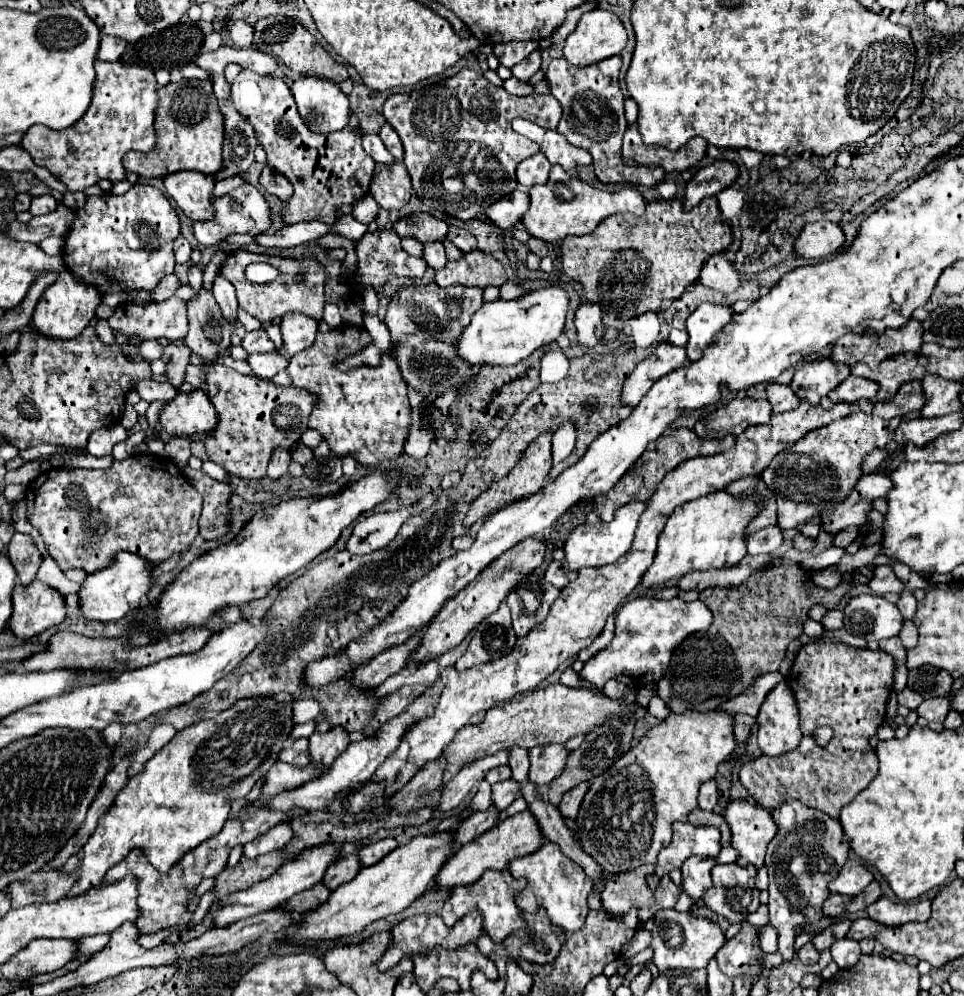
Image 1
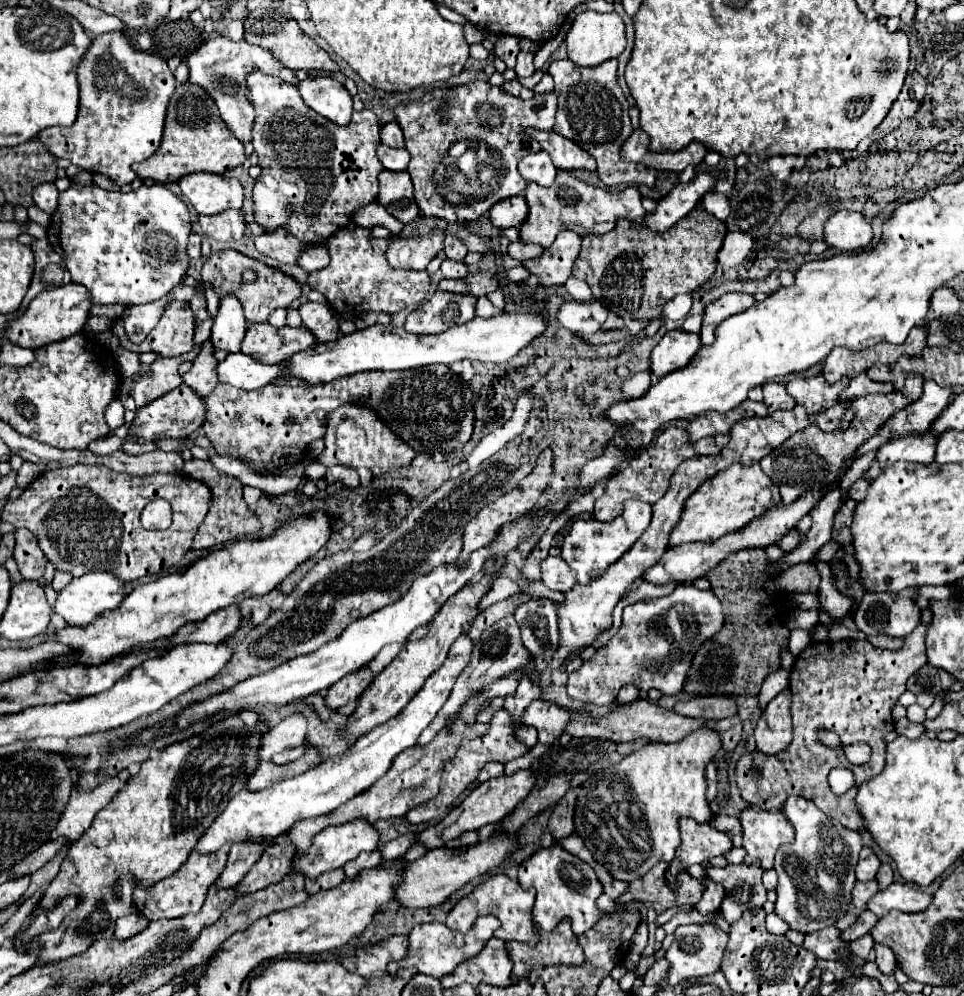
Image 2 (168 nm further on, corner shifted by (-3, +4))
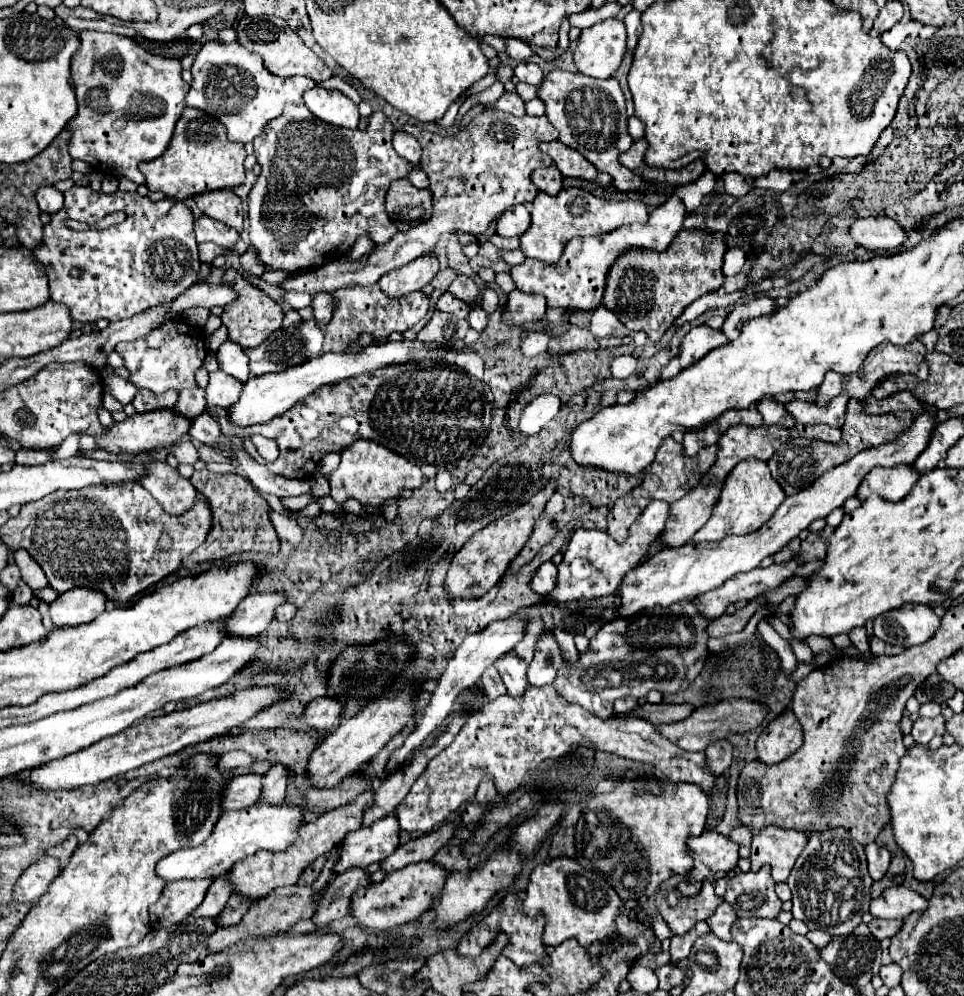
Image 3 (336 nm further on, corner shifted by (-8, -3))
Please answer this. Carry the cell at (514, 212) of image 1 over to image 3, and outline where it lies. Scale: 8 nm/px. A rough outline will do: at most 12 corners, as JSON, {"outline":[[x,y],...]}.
{"outline":[[525,205],[497,219],[497,235],[521,237],[531,225]]}

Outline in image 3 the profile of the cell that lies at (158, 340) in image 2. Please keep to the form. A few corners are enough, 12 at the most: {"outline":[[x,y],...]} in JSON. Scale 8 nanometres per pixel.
{"outline":[[183,319],[115,351],[137,389],[195,387],[203,331]]}

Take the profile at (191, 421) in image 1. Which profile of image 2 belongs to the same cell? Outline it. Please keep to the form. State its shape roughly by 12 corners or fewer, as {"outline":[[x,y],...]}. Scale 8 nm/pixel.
{"outline":[[186,386],[136,410],[136,440],[188,438],[204,422]]}

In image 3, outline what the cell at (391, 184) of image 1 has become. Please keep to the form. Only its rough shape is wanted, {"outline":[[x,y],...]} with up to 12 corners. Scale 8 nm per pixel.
{"outline":[[397,179],[387,213],[399,231],[431,217],[431,191]]}

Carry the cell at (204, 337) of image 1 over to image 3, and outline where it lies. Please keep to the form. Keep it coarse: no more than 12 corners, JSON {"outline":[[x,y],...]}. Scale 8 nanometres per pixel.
{"outline":[[201,387],[183,389],[175,411],[197,417],[207,409]]}

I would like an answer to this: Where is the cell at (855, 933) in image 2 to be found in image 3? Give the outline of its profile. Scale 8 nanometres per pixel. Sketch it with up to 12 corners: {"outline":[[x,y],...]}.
{"outline":[[873,919],[871,933],[877,939],[893,937],[901,929],[903,921]]}

